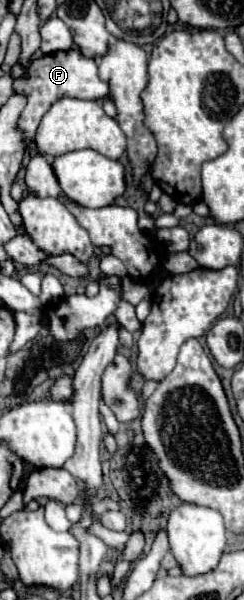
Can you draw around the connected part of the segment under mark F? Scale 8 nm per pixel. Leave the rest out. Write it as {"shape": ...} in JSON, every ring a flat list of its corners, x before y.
{"shape":[[79,49,59,51,51,55,43,55,31,63,31,77,27,77,27,107,23,109,23,117,19,119,19,129,27,133,27,145,33,141,35,131,39,127,41,117,45,111,61,97,75,97,75,99,107,99,109,85,99,79,97,63,93,57,81,55]]}

